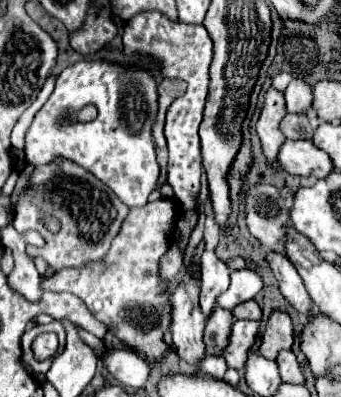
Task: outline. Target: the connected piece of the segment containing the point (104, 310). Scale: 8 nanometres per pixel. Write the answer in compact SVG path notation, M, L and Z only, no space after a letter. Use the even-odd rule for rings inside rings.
M168 199L130 209L130 217L124 221L118 237L112 241L110 253L106 255L106 265L64 269L62 273L54 273L50 279L43 280L42 289L74 293L104 325L108 325L108 331L112 331L120 341L134 347L134 351L148 357L148 361L160 361L168 349L162 335L170 325L170 293L180 279L174 279L168 291L162 293L158 279L158 259L170 247L172 237L166 233L176 215L178 207Z

